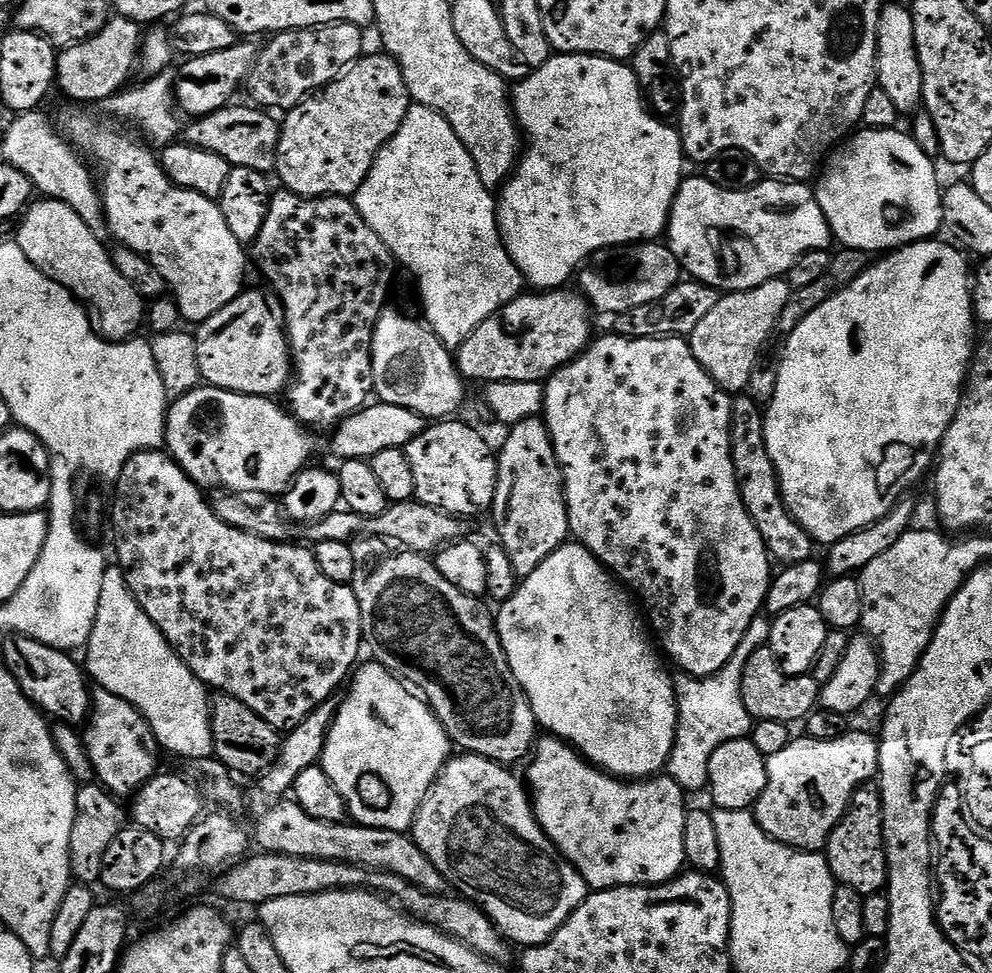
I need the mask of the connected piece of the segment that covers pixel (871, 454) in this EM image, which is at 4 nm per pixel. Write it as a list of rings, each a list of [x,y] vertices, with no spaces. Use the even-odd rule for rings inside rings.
[[[940,238],[919,240],[917,244],[908,244],[887,253],[883,258],[877,259],[880,260],[877,264],[876,261],[869,263],[865,272],[854,278],[850,286],[822,302],[822,306],[810,313],[783,341],[784,357],[779,357],[778,360],[778,390],[774,390],[774,398],[766,406],[764,414],[766,446],[780,479],[780,494],[784,497],[784,505],[817,545],[833,544],[882,519],[896,505],[896,501],[907,493],[904,491],[911,484],[918,483],[928,467],[928,471],[933,467],[934,457],[944,440],[946,430],[956,417],[974,355],[974,313],[970,268],[968,272],[969,257],[959,247],[948,244],[943,244]]]

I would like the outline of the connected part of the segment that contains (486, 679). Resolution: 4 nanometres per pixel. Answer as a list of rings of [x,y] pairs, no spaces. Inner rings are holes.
[[[379,536],[357,538],[351,541],[351,545],[354,550],[354,578],[351,586],[358,598],[358,610],[362,610],[363,643],[366,645],[367,651],[368,648],[372,651],[371,659],[388,672],[395,674],[409,688],[419,693],[424,703],[432,709],[438,718],[440,725],[446,730],[448,739],[457,749],[473,756],[485,756],[486,759],[494,760],[505,766],[513,766],[512,764],[518,763],[524,755],[527,757],[538,739],[536,715],[532,709],[532,703],[528,700],[528,695],[522,690],[522,686],[516,681],[510,670],[510,662],[504,653],[500,635],[496,632],[496,621],[493,613],[491,611],[488,613],[480,605],[481,601],[477,597],[462,594],[462,590],[458,590],[458,586],[450,586],[450,582],[446,582],[446,578],[442,578],[442,574],[437,570],[435,563],[427,555],[407,550],[394,550],[389,541],[381,540]]]

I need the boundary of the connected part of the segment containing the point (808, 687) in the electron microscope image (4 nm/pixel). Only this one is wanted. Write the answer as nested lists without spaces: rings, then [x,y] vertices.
[[[766,646],[754,650],[754,654],[750,654],[750,662],[746,662],[746,670],[742,670],[742,702],[753,721],[769,720],[789,726],[795,725],[795,720],[803,721],[819,705],[821,687],[811,674],[782,674],[774,654]]]

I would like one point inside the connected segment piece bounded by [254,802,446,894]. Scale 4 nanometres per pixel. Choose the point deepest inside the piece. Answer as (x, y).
(288, 829)

